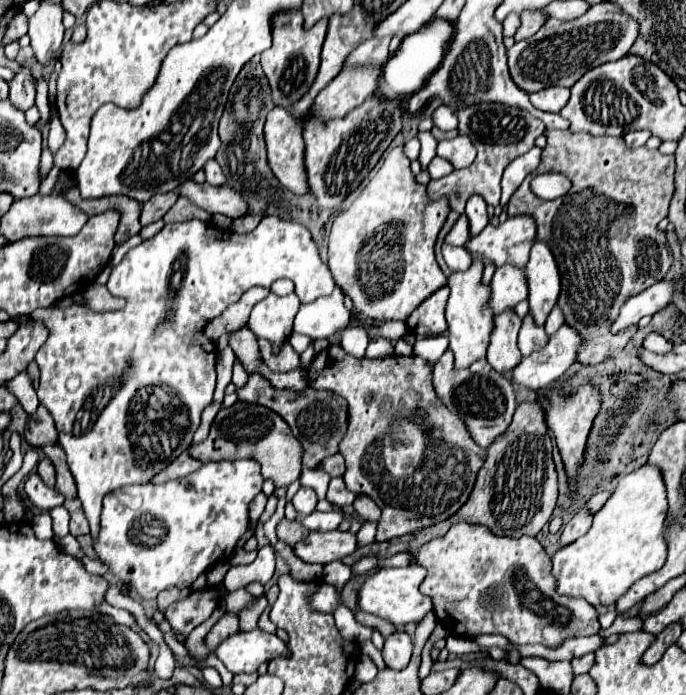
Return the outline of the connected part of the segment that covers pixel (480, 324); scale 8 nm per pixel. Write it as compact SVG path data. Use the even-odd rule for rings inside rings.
M473 258L473 264L465 272L451 272L449 288L451 296L447 300L447 324L449 324L449 348L455 354L455 368L467 368L479 358L485 358L487 342L493 330L493 314L487 310L487 302L491 298L489 284L483 284L483 262Z

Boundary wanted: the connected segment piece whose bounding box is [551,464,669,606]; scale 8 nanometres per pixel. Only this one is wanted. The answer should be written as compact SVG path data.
M645 464L623 476L605 506L593 516L593 526L589 532L573 544L561 548L551 558L557 592L583 598L591 606L615 604L633 586L633 582L665 564L667 514L667 490L663 474L657 466Z

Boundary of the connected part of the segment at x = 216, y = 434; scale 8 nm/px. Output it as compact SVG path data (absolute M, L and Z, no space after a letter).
M235 402L231 408L221 408L211 424L209 436L201 444L193 444L189 448L191 458L199 462L213 462L213 460L239 460L239 458L253 458L261 464L263 480L273 480L275 488L293 484L301 474L301 454L303 448L297 438L291 434L287 422L269 412L265 406L249 404L249 402Z

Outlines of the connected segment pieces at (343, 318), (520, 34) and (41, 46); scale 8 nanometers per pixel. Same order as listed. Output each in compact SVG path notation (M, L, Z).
M335 288L327 298L301 304L295 316L295 332L305 334L311 340L327 338L329 344L339 344L339 332L343 332L351 320L351 312L343 306L343 298L343 290Z
M525 10L521 14L521 26L515 34L515 40L525 40L525 38L533 36L543 24L545 24L545 18L543 18L541 10Z
M41 2L39 10L29 18L29 36L35 58L41 64L53 60L63 44L63 8L53 2Z

